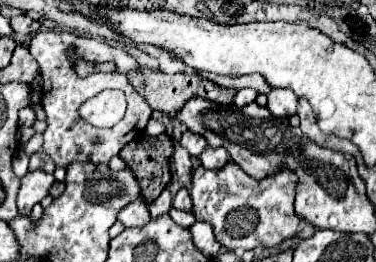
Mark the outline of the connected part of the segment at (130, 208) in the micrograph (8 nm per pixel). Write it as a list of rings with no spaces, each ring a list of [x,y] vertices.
[[[142,198],[130,202],[128,206],[124,206],[120,212],[118,212],[118,220],[126,226],[126,228],[138,228],[138,226],[144,226],[146,222],[150,222],[150,214],[148,214],[148,208],[146,204],[142,202]]]

